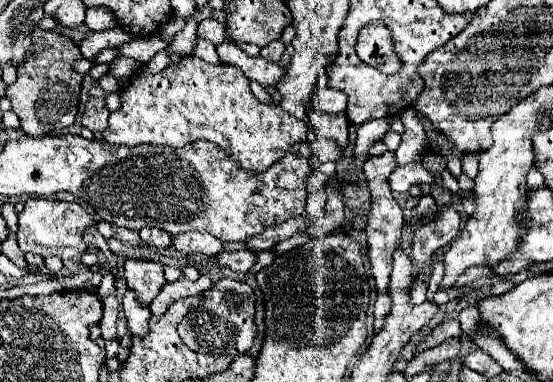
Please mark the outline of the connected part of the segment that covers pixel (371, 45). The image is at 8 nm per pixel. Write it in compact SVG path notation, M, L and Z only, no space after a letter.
M369 21L357 39L357 55L371 67L383 73L397 73L401 69L401 59L393 53L391 31L383 21Z

